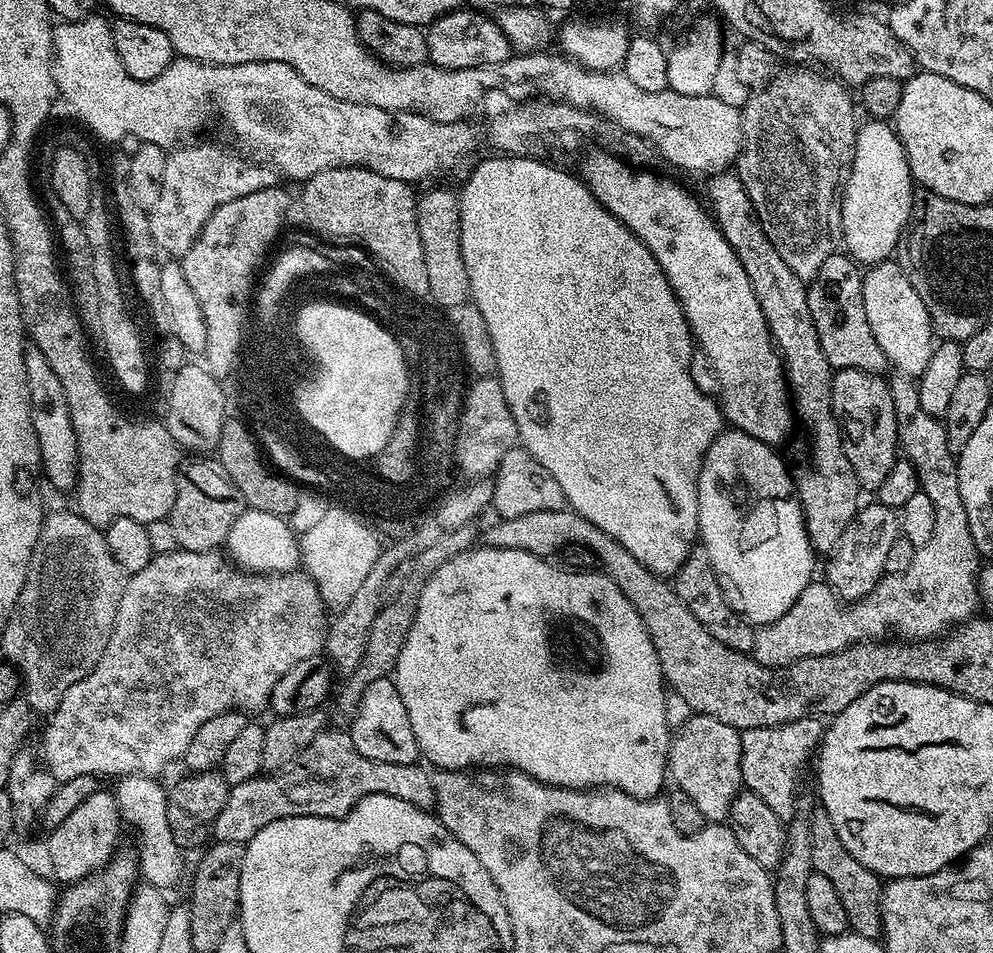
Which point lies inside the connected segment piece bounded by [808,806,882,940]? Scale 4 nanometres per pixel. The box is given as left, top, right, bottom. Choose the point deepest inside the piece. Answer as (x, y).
(859, 889)

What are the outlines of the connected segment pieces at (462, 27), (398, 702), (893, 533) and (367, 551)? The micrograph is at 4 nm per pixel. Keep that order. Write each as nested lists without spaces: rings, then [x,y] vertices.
[[[480,10],[464,11],[447,12],[433,24],[427,25],[428,60],[439,68],[450,70],[466,70],[506,62],[513,55],[514,49],[495,19]]]
[[[386,676],[366,686],[366,694],[362,694],[362,702],[358,702],[358,714],[350,726],[350,735],[358,754],[362,754],[362,758],[374,758],[374,762],[415,764],[422,756],[414,738],[414,730],[410,730],[410,714],[406,714],[402,694],[398,694],[395,679]]]
[[[879,502],[867,504],[857,511],[850,526],[846,526],[846,534],[842,534],[842,538],[827,557],[826,583],[845,602],[861,600],[863,596],[873,592],[880,577],[885,575],[886,554],[890,546],[894,546],[894,542],[902,536],[900,521],[893,509]]]
[[[331,514],[310,530],[299,533],[300,564],[303,571],[316,584],[320,597],[329,609],[344,609],[350,598],[361,588],[366,574],[370,573],[382,555],[377,529],[361,528],[356,520],[347,515]]]

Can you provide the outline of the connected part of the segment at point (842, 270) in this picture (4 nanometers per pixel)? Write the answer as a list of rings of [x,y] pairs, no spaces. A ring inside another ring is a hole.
[[[837,250],[818,269],[818,274],[807,285],[810,318],[822,342],[822,354],[834,370],[849,368],[866,374],[884,376],[890,365],[882,346],[874,339],[874,330],[866,322],[866,306],[862,302],[862,268],[851,256]],[[887,370],[887,371],[886,371]]]

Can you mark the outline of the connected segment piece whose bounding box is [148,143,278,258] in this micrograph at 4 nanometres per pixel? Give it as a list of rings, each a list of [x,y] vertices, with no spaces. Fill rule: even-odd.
[[[187,144],[168,152],[166,174],[162,174],[162,194],[158,194],[158,202],[154,202],[148,212],[150,234],[157,249],[161,253],[169,252],[172,258],[183,258],[186,250],[194,246],[202,226],[206,226],[210,214],[214,214],[218,206],[226,206],[226,202],[234,202],[234,198],[246,198],[246,194],[254,194],[254,190],[275,188],[278,184],[275,168],[235,151],[227,152],[216,144]]]

